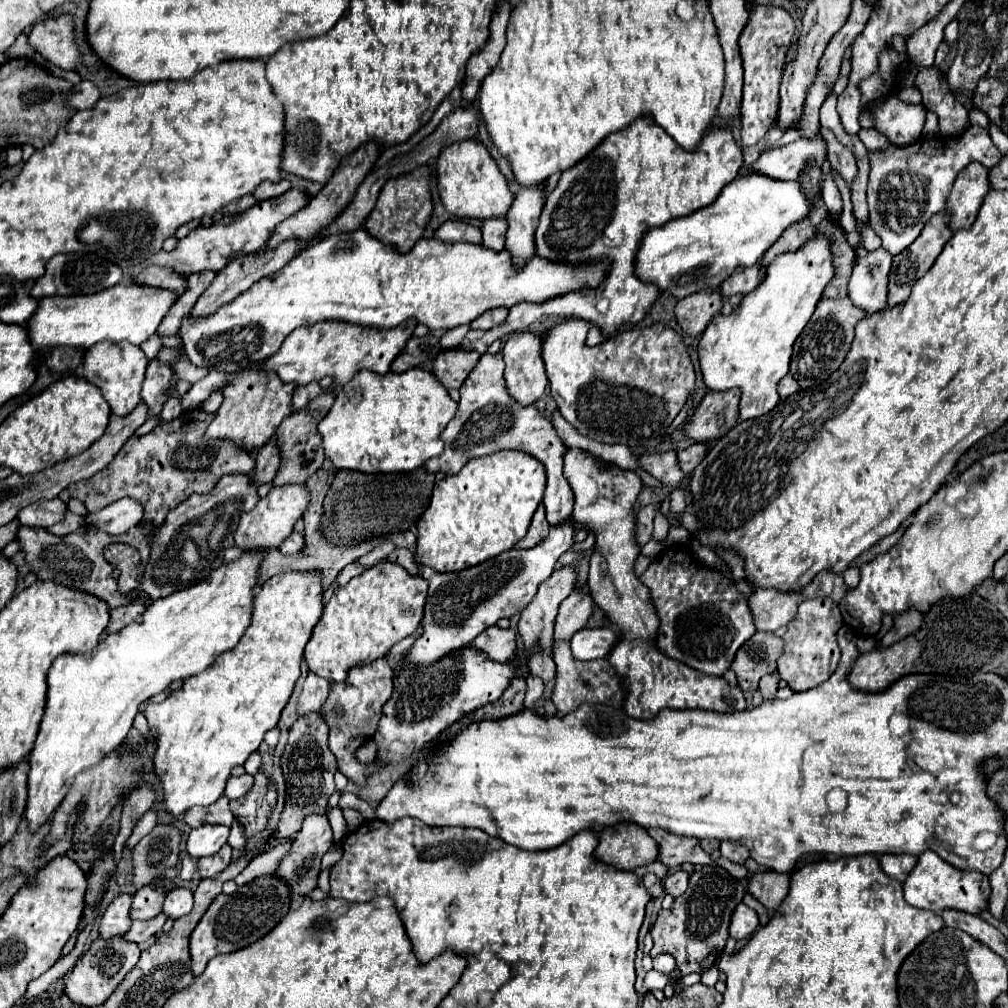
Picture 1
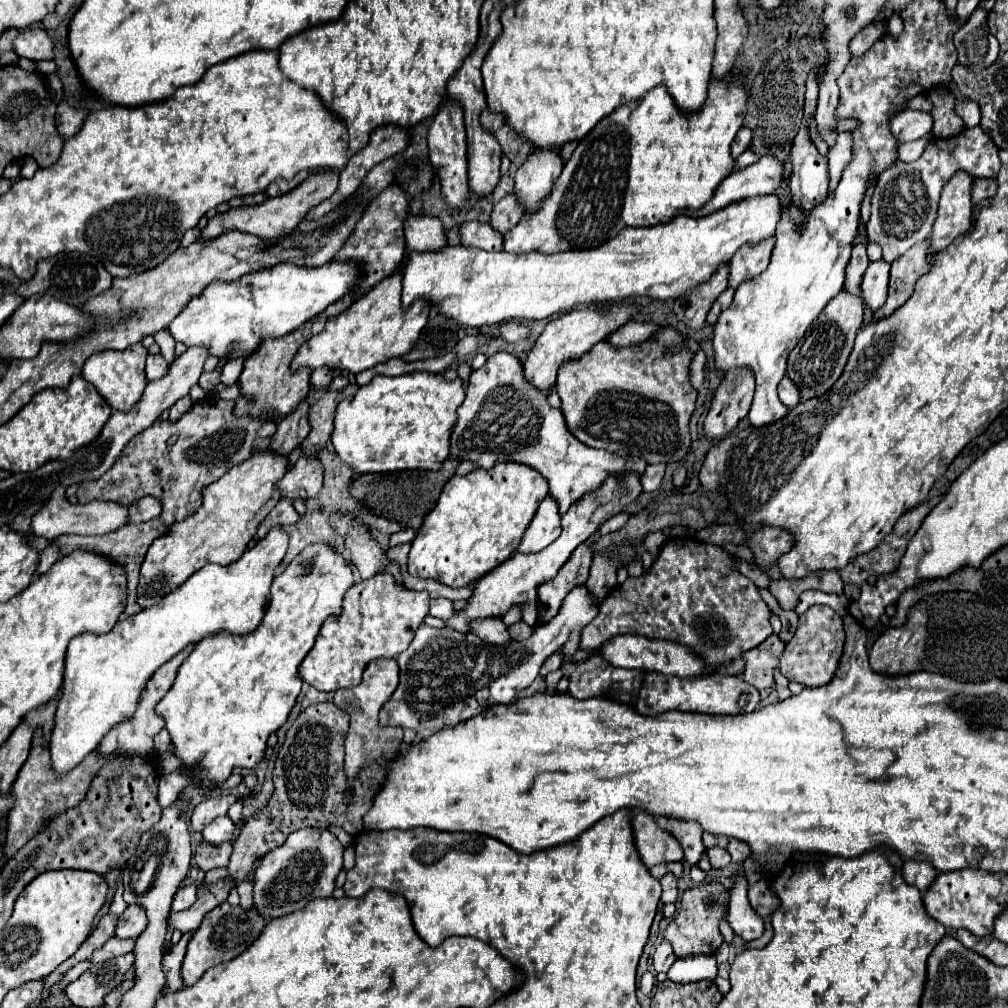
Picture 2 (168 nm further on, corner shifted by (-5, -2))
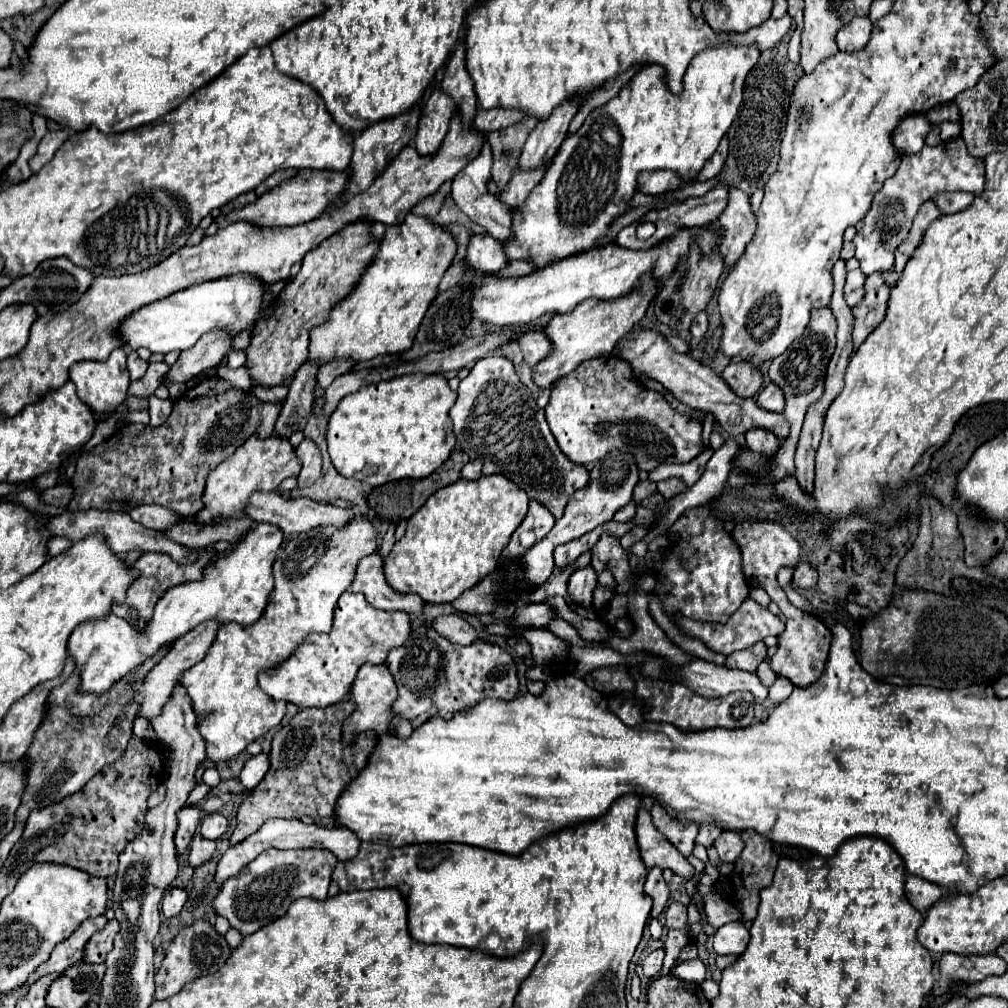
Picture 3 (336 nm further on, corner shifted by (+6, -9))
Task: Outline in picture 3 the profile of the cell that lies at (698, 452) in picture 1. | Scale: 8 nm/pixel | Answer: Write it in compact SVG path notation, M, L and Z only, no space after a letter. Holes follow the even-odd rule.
M639 482L637 486L635 486L635 492L633 492L633 502L635 504L641 504L641 500L645 500L645 498L649 498L653 492L655 492L657 488L655 488L655 482Z

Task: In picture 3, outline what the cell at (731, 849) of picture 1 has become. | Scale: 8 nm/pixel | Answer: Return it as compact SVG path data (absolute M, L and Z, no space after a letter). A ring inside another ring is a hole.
M725 830L717 840L715 840L715 848L719 852L721 862L735 862L743 850L743 840L739 832L733 830Z

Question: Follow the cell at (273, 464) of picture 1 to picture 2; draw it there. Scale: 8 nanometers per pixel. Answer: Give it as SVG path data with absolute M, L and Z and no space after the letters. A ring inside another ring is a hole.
M308 401L300 403L298 411L292 415L286 415L284 419L278 421L278 429L270 441L270 451L274 451L280 457L288 457L292 449L296 449L302 439L308 435Z

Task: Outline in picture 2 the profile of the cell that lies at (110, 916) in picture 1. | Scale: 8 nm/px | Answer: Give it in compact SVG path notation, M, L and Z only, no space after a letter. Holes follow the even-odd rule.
M112 913L104 915L104 917L100 919L98 927L94 929L94 933L92 933L84 943L82 943L82 947L78 949L78 953L68 961L68 967L72 967L72 965L78 963L78 961L90 959L92 953L94 953L96 949L100 949L100 947L102 947L110 937L114 937L116 923L118 923L118 915L112 915Z

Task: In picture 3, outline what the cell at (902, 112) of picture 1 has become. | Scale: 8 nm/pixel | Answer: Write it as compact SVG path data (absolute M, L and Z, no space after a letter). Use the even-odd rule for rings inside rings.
M913 114L905 116L897 130L893 132L893 144L901 154L913 154L919 152L925 144L925 138L931 130L931 122L925 114Z

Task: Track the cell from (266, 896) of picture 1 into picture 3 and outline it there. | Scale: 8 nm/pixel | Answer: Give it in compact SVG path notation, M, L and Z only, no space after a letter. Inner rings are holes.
M205 920L193 922L191 926L183 928L177 934L177 938L169 944L165 958L161 962L161 968L155 972L155 988L157 988L155 998L167 1000L167 998L175 996L187 982L217 972L223 966L223 962L229 958L229 954L231 954L231 948L227 946L225 938L219 936L209 922L205 922Z

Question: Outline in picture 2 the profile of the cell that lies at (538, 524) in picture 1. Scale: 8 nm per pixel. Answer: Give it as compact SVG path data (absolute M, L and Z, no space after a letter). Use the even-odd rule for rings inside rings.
M548 495L540 503L540 507L538 507L538 511L536 511L530 527L526 529L526 533L524 533L524 537L522 537L520 545L518 545L518 551L520 553L542 551L558 535L560 535L560 515L558 515L556 501Z

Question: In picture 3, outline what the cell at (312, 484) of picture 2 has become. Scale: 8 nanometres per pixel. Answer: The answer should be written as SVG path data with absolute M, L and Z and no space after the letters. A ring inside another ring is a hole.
M303 438L303 442L297 446L297 458L303 464L303 468L297 476L299 488L311 486L319 478L319 472L321 472L321 452L319 452L317 444L311 438Z

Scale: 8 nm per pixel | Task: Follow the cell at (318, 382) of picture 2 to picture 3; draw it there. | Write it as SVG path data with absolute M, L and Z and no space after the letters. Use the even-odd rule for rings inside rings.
M345 358L333 360L333 362L325 362L325 364L321 364L321 368L319 368L317 384L325 390L337 376L341 376L341 374L345 374L345 372L351 372L355 366L357 366L357 362L351 362L351 360L345 360Z

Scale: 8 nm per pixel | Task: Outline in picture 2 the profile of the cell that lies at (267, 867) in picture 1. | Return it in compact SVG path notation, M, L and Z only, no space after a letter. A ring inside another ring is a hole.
M246 879L244 883L236 885L238 895L240 895L240 905L252 907L252 879Z

